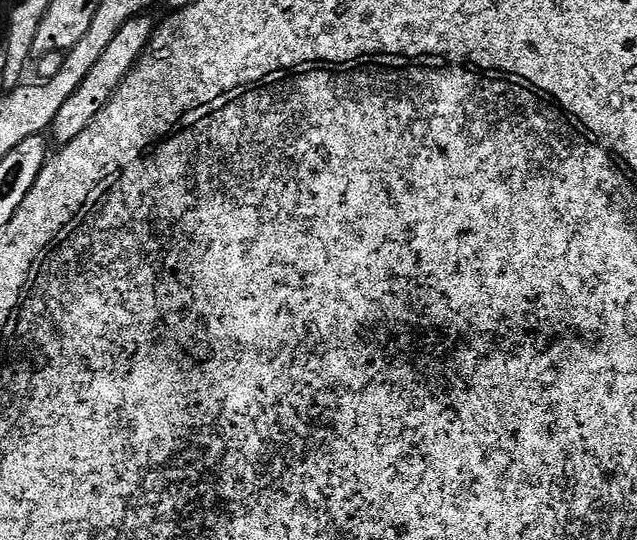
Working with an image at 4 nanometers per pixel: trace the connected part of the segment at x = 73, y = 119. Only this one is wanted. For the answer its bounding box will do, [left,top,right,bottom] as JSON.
[49,17,156,145]

